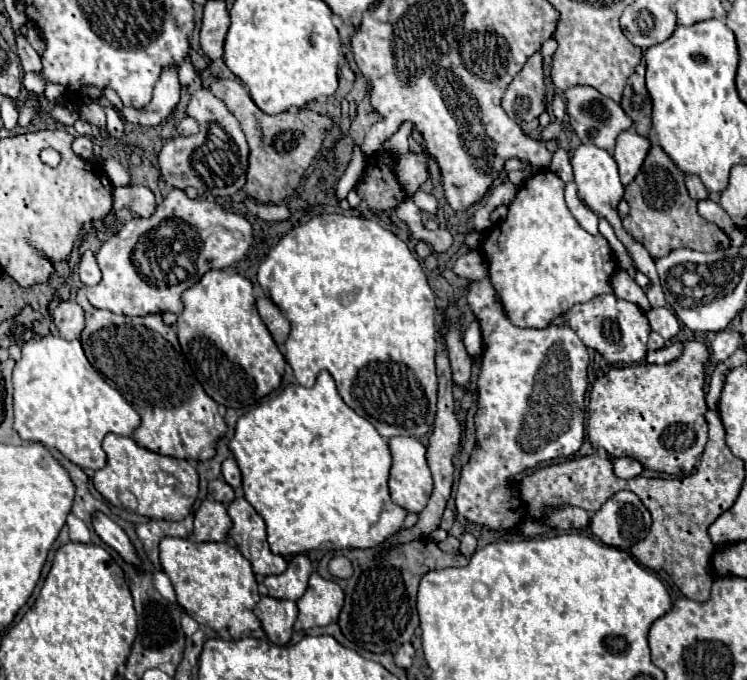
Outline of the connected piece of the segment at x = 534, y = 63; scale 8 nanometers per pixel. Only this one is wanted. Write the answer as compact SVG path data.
M534 53L506 89L502 109L508 113L508 117L516 119L518 123L524 123L536 119L544 111L542 99L544 99L542 57L540 53Z

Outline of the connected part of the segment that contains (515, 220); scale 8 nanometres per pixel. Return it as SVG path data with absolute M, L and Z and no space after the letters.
M538 171L528 177L522 183L516 199L512 201L508 217L490 229L482 243L482 253L488 263L490 279L500 295L510 323L516 327L546 329L572 305L590 301L592 297L602 293L612 293L610 279L616 273L618 265L608 245L608 239L604 235L590 235L580 227L580 223L566 207L562 189L564 181L552 171Z

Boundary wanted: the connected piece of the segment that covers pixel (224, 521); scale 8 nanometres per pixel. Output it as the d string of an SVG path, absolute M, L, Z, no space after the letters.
M204 499L194 513L194 537L196 541L224 541L232 521L222 503Z

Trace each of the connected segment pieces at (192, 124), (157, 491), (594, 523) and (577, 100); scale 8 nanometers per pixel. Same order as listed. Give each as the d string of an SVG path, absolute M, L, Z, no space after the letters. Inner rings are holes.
M184 117L184 119L178 123L176 133L178 133L178 135L182 135L182 137L196 135L196 133L198 133L198 123L196 123L192 117Z
M108 433L104 437L102 449L108 457L108 463L106 467L94 473L92 483L106 501L110 501L116 507L122 507L118 501L118 493L130 491L138 497L140 505L138 509L134 509L134 513L138 515L152 519L166 519L166 521L182 521L190 513L192 503L198 495L198 473L190 461L148 451L136 445L132 437L122 437L114 433ZM174 477L178 479L178 483Z
M632 491L614 493L590 519L590 531L604 545L628 551L642 541L652 525L650 511Z
M574 85L572 89L564 91L564 101L566 101L566 113L570 117L570 125L574 127L574 133L580 137L580 141L582 143L594 143L596 147L606 149L608 153L614 151L616 137L624 129L632 127L632 119L622 111L622 107L592 87Z

